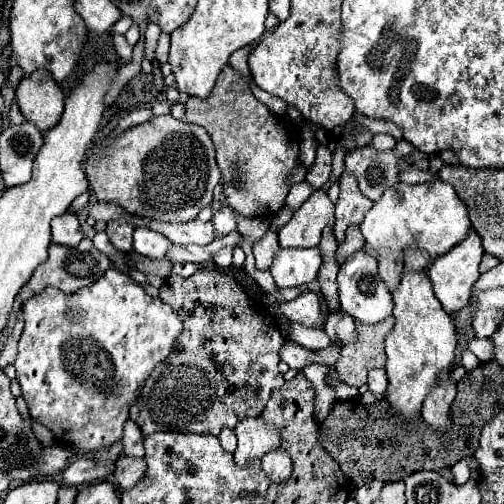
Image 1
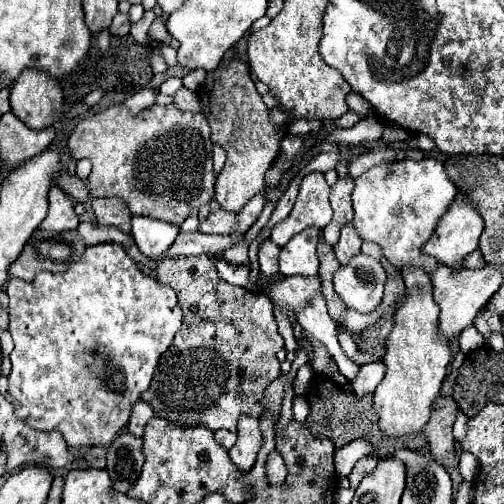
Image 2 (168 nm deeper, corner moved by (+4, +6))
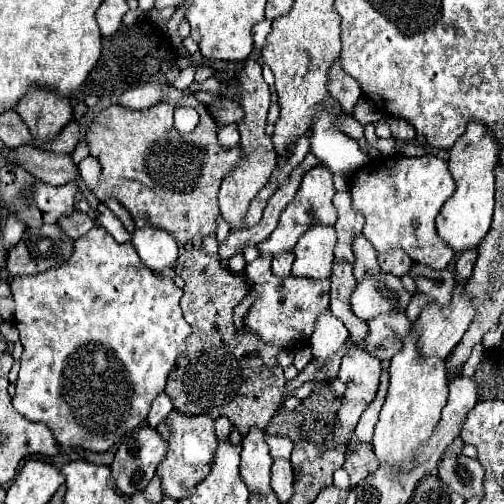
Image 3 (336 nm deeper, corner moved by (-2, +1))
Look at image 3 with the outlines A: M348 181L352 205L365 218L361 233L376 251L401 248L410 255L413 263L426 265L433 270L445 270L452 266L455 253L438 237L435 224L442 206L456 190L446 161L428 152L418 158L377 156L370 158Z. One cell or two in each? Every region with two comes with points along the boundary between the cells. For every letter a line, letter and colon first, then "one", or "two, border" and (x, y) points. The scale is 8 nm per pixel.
A: one

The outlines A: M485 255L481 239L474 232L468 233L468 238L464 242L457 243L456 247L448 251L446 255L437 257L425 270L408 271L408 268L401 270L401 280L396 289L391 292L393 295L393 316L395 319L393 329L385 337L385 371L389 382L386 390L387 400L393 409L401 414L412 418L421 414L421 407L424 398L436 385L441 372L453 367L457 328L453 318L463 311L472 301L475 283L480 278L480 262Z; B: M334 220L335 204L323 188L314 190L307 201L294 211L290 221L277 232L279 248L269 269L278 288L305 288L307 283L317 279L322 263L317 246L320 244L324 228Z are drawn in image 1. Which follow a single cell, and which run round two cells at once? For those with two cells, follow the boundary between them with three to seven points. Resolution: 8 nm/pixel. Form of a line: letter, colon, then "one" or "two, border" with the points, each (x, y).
A: two, border (426, 269), (425, 272), (433, 293), (443, 310), (452, 318)
B: two, border (316, 247), (297, 247), (279, 248)

